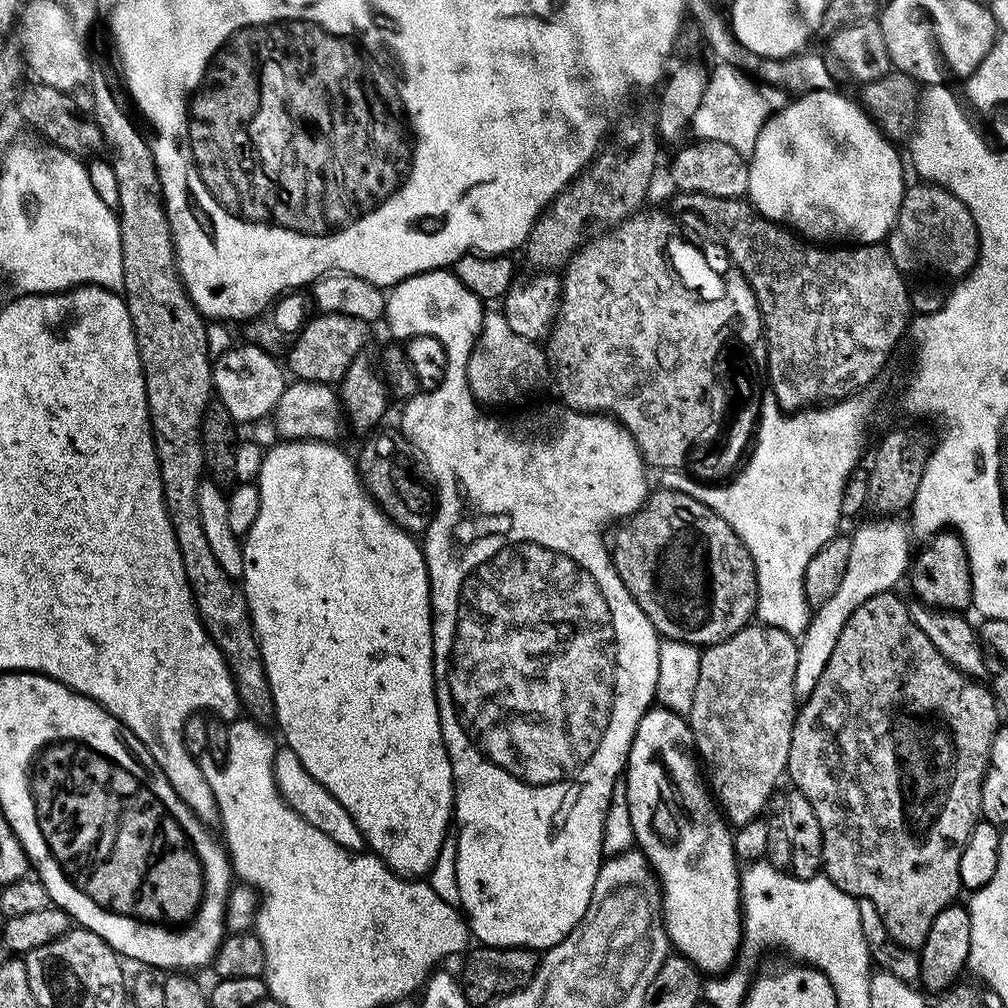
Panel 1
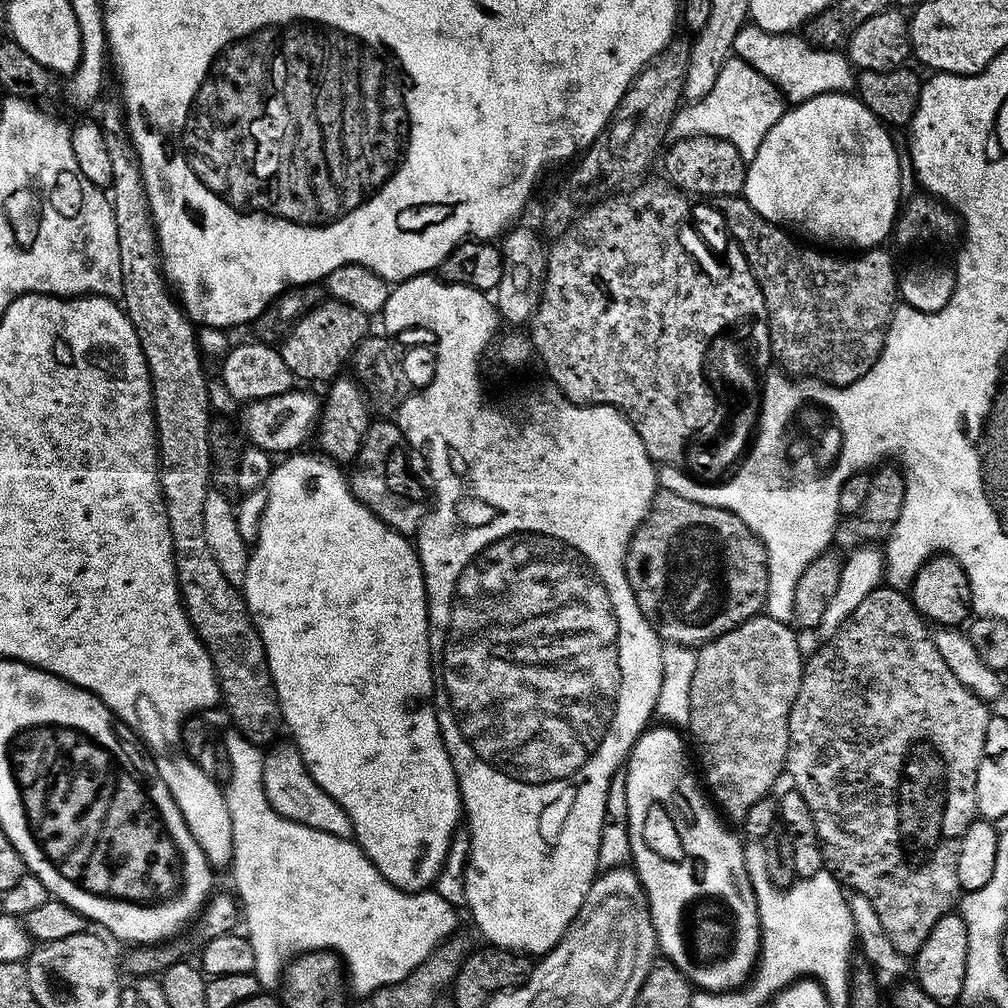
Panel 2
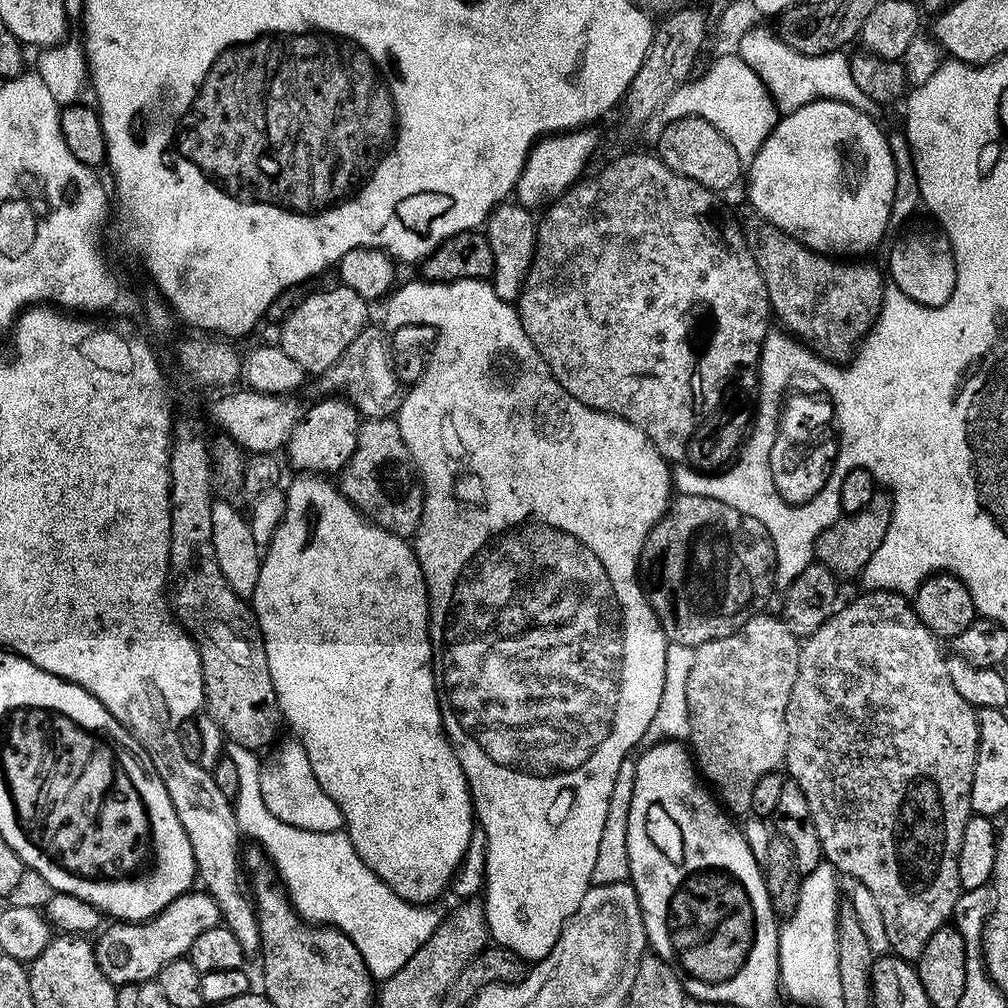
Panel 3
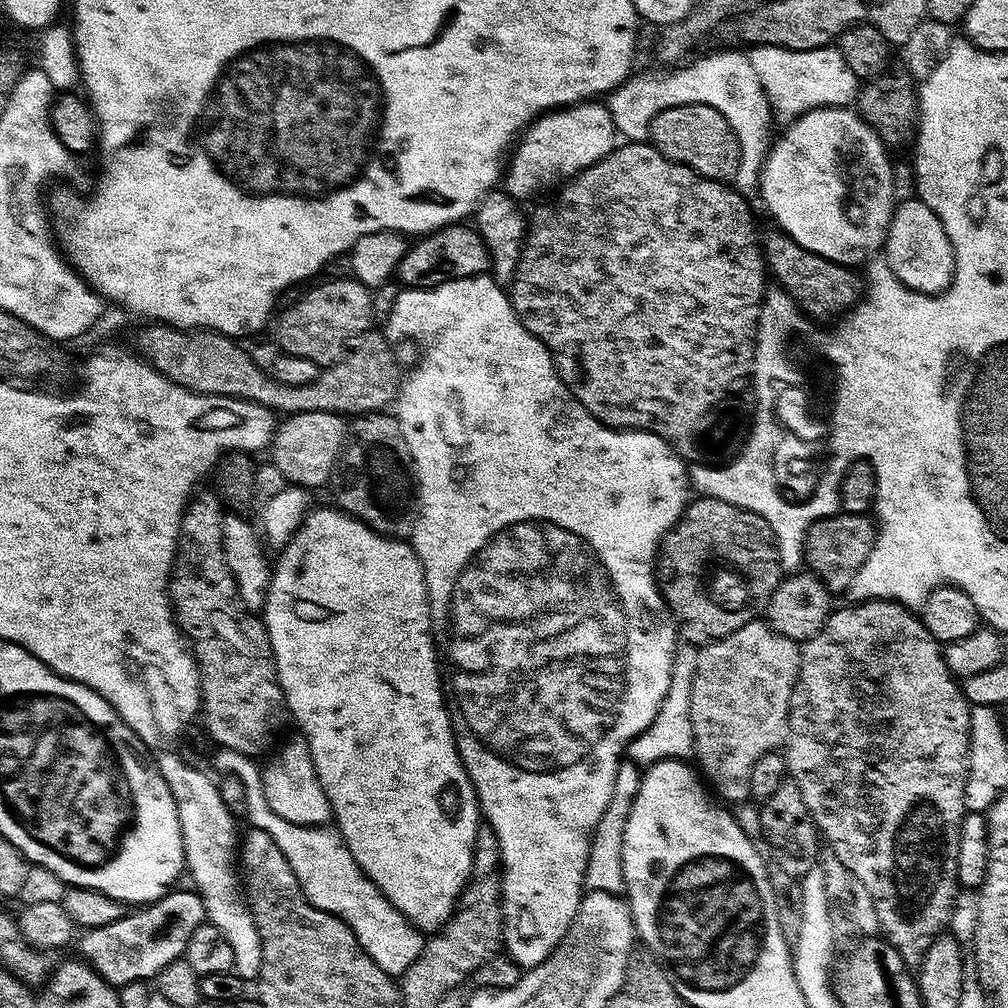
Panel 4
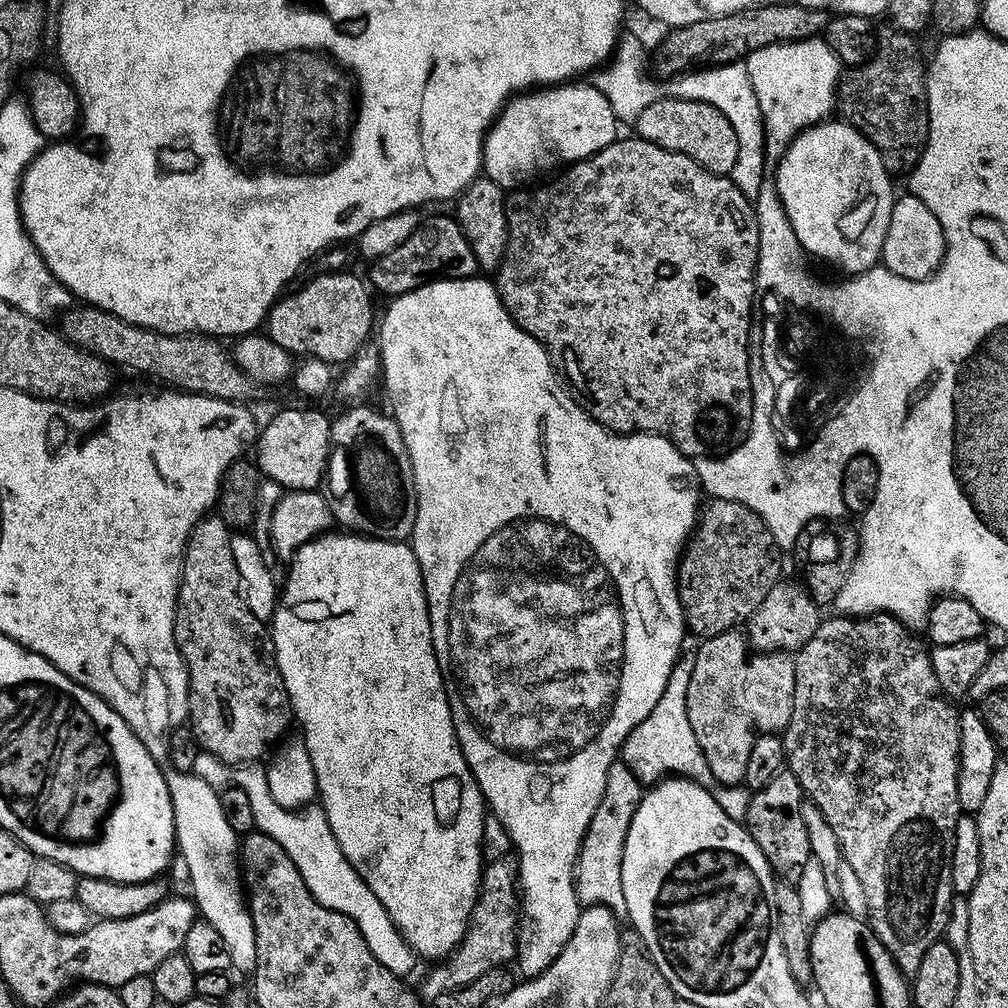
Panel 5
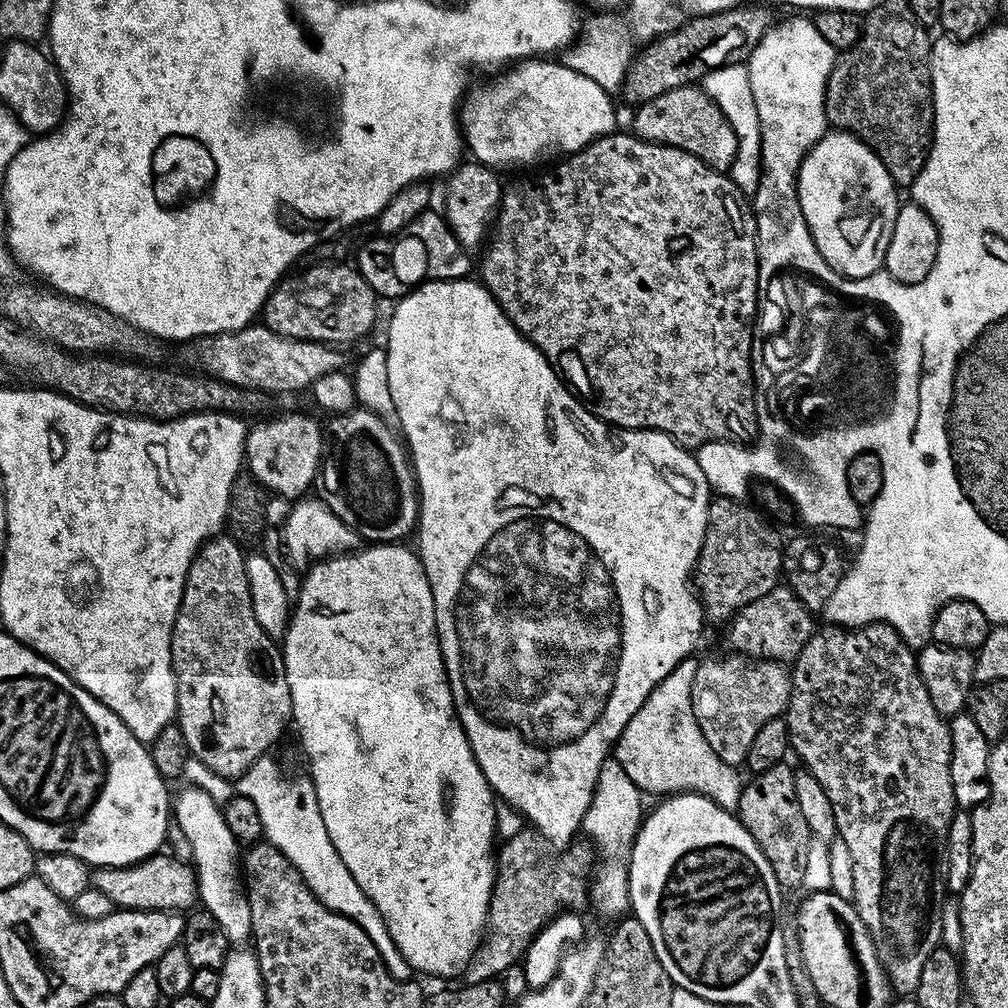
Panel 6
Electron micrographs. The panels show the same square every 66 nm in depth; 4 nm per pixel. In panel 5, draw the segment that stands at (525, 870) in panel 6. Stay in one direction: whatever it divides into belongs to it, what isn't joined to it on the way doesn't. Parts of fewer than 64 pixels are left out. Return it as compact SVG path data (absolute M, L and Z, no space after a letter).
M515 859L496 860L493 864L485 863L480 874L480 892L476 895L476 901L472 907L472 914L468 931L460 940L460 944L451 956L433 963L424 980L424 985L418 988L419 995L425 1001L438 998L438 994L446 994L455 988L466 986L474 982L474 978L482 978L495 968L502 968L512 963L518 956L518 864Z

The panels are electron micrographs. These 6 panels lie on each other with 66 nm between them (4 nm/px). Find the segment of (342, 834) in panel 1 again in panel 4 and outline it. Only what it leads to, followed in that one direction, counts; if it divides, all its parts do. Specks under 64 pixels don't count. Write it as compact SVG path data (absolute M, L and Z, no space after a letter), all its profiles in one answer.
M302 734L295 735L274 756L267 757L269 760L261 769L263 797L266 798L267 805L286 821L308 827L327 825L331 821L332 807L321 783L318 782L307 737Z

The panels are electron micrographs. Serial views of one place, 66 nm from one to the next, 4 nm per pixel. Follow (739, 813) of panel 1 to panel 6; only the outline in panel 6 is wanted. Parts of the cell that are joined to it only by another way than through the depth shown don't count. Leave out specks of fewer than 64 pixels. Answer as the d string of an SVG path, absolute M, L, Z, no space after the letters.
M731 655L712 656L697 663L692 709L702 734L706 734L706 742L710 742L710 750L714 750L724 764L740 766L747 761L754 734L758 734L766 722L787 713L792 677L789 669L775 660Z

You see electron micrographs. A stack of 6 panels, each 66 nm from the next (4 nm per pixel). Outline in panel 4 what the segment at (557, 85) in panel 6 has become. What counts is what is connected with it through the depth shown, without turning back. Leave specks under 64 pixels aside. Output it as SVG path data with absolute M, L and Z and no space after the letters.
M581 102L575 106L569 106L563 110L553 110L550 112L545 112L543 115L539 117L529 127L527 130L520 133L518 139L515 141L514 147L510 152L510 164L512 160L512 181L509 184L506 184L506 190L511 194L517 202L525 202L524 200L528 200L532 195L535 194L539 188L552 188L555 189L557 185L561 182L573 177L576 173L581 172L584 168L588 168L592 164L597 164L600 159L606 154L610 154L614 149L618 147L618 133L616 131L616 127L614 126L614 122L610 118L610 114L606 111L605 105L600 102Z

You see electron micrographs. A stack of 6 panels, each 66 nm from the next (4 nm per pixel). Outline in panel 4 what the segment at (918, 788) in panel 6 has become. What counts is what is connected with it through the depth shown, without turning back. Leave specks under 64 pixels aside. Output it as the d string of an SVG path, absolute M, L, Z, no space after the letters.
M862 600L849 603L849 608L837 607L829 611L823 626L811 638L803 641L800 649L800 669L788 707L788 738L782 748L787 775L791 783L802 790L802 802L826 839L827 847L838 854L842 866L853 880L862 882L870 890L874 910L878 914L880 932L902 958L909 969L919 969L930 942L949 927L952 908L958 895L958 838L966 815L964 787L968 773L968 735L970 734L969 702L965 698L957 677L952 675L944 662L944 653L939 640L926 630L919 615L896 600Z

